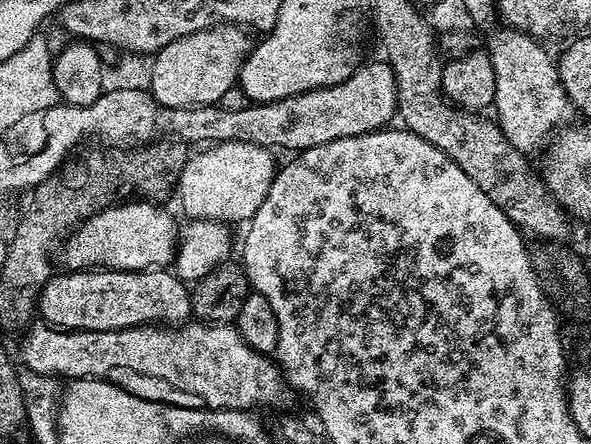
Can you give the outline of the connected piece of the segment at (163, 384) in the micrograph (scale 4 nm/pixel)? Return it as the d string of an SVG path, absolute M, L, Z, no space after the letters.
M34 321L25 328L26 336L22 339L22 363L30 371L35 371L38 377L43 375L55 376L62 381L76 379L102 379L106 383L116 385L128 393L132 393L141 399L156 401L157 403L171 403L177 407L197 407L212 411L250 411L257 403L267 403L270 407L286 407L293 399L295 392L291 390L285 379L282 378L282 368L271 356L259 355L240 337L237 326L229 323L203 323L201 321L187 321L181 325L147 325L144 327L129 327L119 331L67 331L64 327L52 327L45 321Z

